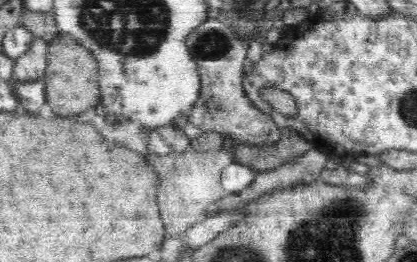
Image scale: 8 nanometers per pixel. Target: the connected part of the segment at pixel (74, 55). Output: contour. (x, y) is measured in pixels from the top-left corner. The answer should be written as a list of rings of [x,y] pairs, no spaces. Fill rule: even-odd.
[[[59,35],[49,45],[48,65],[45,71],[46,102],[55,114],[77,114],[99,102],[97,88],[98,62],[92,53],[79,44],[73,37]]]

